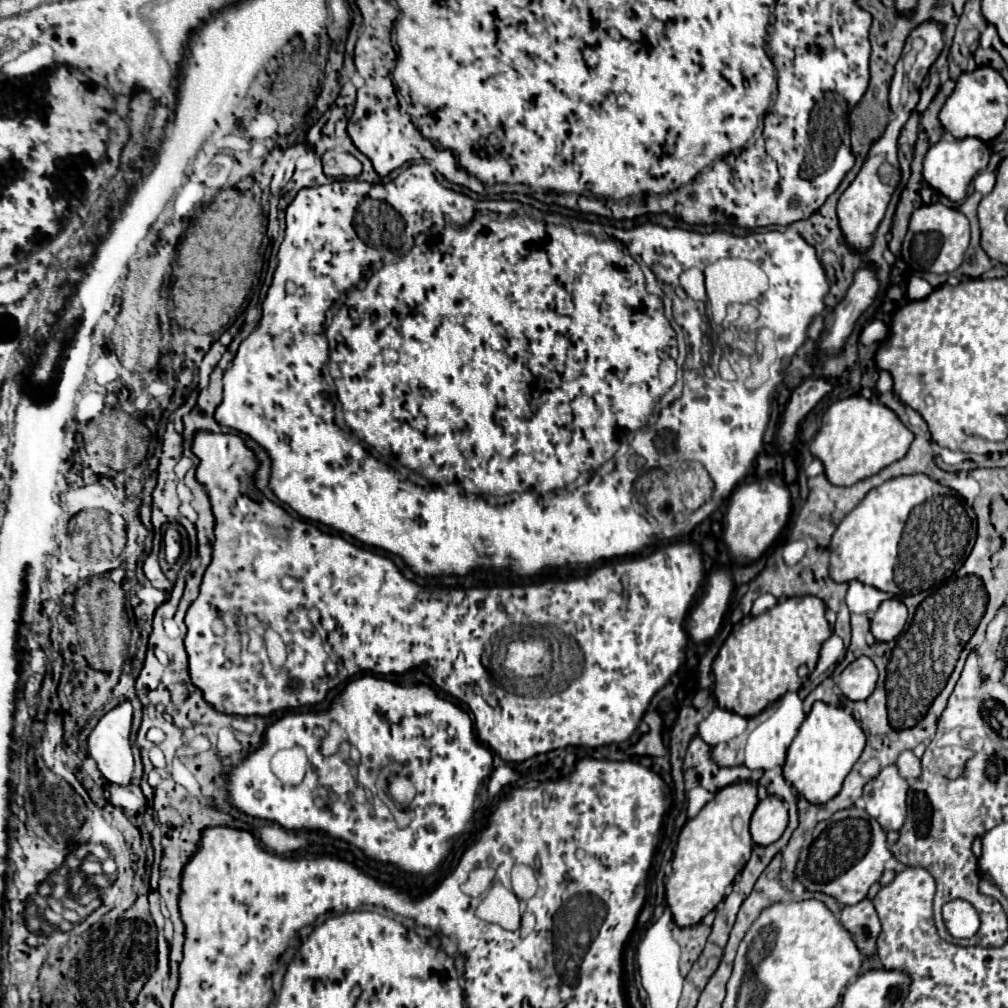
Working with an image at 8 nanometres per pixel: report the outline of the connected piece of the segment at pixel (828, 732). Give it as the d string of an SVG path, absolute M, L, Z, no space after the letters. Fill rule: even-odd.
M815 702L805 722L801 724L799 734L795 736L795 740L787 750L783 776L811 804L823 804L837 796L845 776L859 760L863 748L865 748L865 732L849 712L845 712L841 706Z

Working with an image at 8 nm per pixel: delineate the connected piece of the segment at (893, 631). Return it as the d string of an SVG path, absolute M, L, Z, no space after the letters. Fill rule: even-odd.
M887 598L871 618L871 632L879 642L895 640L907 622L907 606L899 598Z

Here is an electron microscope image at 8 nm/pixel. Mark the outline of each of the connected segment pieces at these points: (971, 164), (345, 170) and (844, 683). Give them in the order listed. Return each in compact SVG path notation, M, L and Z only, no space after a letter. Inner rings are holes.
M941 138L937 144L933 144L929 148L929 152L925 154L923 160L923 178L937 190L941 190L949 200L959 202L967 196L967 188L973 180L973 176L981 170L987 168L991 158L989 146L987 142L979 140L979 138L963 138L962 140L951 140Z
M327 150L323 154L323 172L331 178L355 178L361 172L361 164L345 150Z
M859 656L853 660L839 678L839 688L849 700L865 700L875 690L877 668L871 658Z

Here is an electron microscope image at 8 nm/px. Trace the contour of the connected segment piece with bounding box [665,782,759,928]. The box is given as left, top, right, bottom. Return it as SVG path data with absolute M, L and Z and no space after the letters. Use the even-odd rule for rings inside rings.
M755 782L731 784L719 790L713 800L683 826L673 854L673 870L665 884L665 902L679 928L699 924L715 910L725 896L725 888L747 864L753 850L749 820L757 802Z

